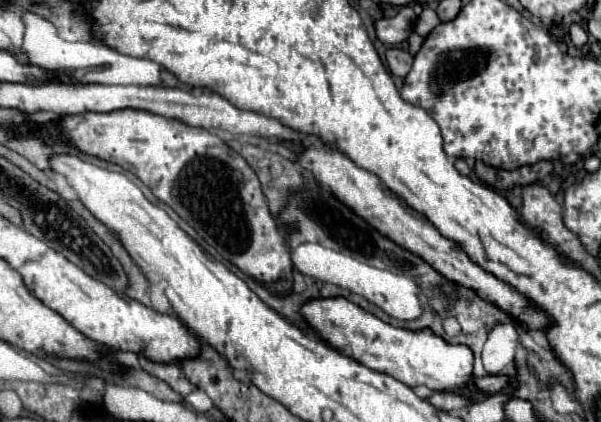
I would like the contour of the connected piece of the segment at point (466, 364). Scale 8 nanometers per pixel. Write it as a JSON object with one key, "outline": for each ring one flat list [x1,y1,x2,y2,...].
{"outline":[[336,296,336,298,314,298,302,304,300,314,306,324,334,350,340,350,344,356,376,370,384,372,410,388,426,386,438,392,462,392,472,396,478,392,472,376,474,354,466,344,450,344,430,328,422,330,404,330,394,328,374,314,366,312,358,304]]}

